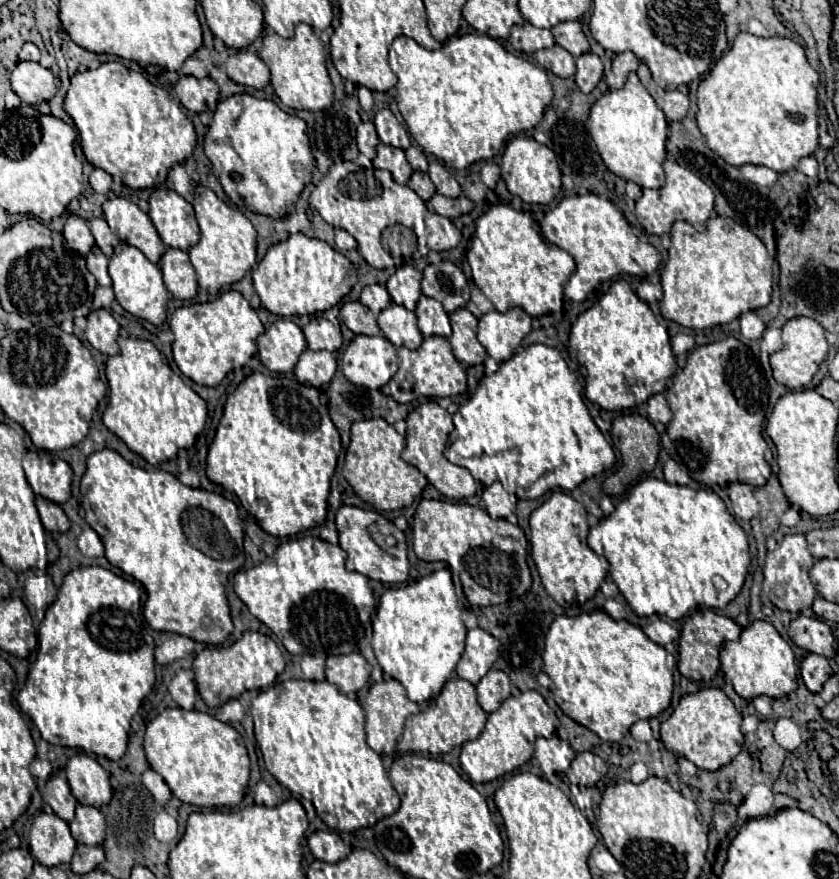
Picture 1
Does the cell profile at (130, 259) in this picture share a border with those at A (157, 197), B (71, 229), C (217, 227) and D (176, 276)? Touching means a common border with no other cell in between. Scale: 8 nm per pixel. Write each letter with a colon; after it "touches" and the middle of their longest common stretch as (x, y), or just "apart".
A: apart
B: apart
C: apart
D: touches (163, 279)

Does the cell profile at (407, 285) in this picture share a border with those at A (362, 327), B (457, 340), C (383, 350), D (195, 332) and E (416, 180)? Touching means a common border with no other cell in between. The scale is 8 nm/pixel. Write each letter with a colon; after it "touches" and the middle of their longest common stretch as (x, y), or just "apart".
A: apart
B: apart
C: apart
D: apart
E: apart

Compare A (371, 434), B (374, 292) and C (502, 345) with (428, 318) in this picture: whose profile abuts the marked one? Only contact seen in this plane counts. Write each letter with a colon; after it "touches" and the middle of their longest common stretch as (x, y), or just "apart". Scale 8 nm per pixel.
A: apart
B: apart
C: apart

